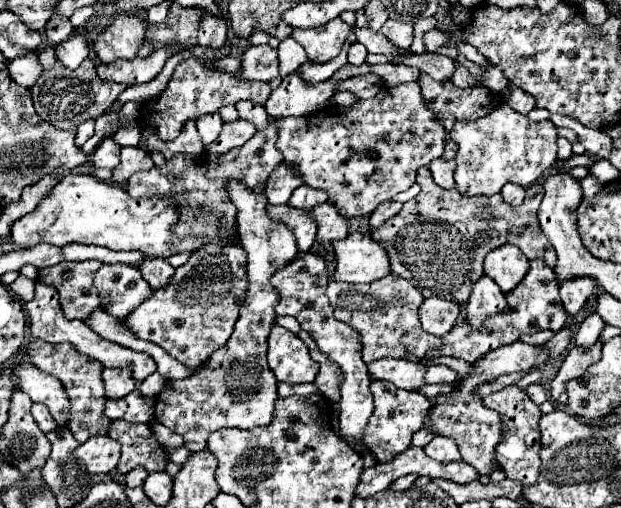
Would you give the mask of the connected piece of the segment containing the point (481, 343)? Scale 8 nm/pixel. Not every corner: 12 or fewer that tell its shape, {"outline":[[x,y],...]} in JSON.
{"outline":[[542,261],[482,331],[458,323],[428,357],[474,359],[542,329],[566,327],[558,281]]}

